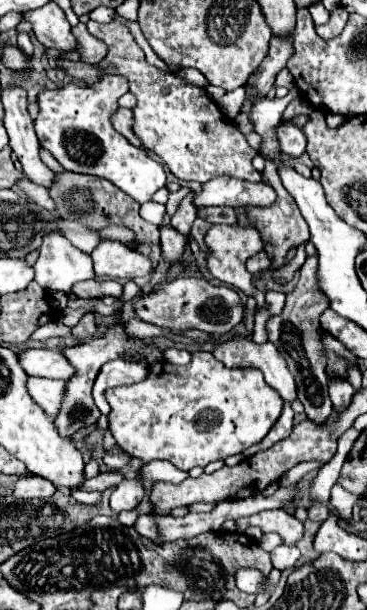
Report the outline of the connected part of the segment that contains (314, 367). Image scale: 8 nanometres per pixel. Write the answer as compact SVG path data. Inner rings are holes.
M309 256L305 264L301 266L301 278L291 294L287 294L287 302L281 314L271 316L267 320L267 338L277 346L277 350L287 360L287 366L291 374L295 376L297 384L297 398L305 406L307 418L315 422L325 422L331 414L331 400L327 394L327 376L323 370L323 342L321 342L321 326L319 326L319 314L329 306L325 294L317 288L315 280L317 270L317 256Z

